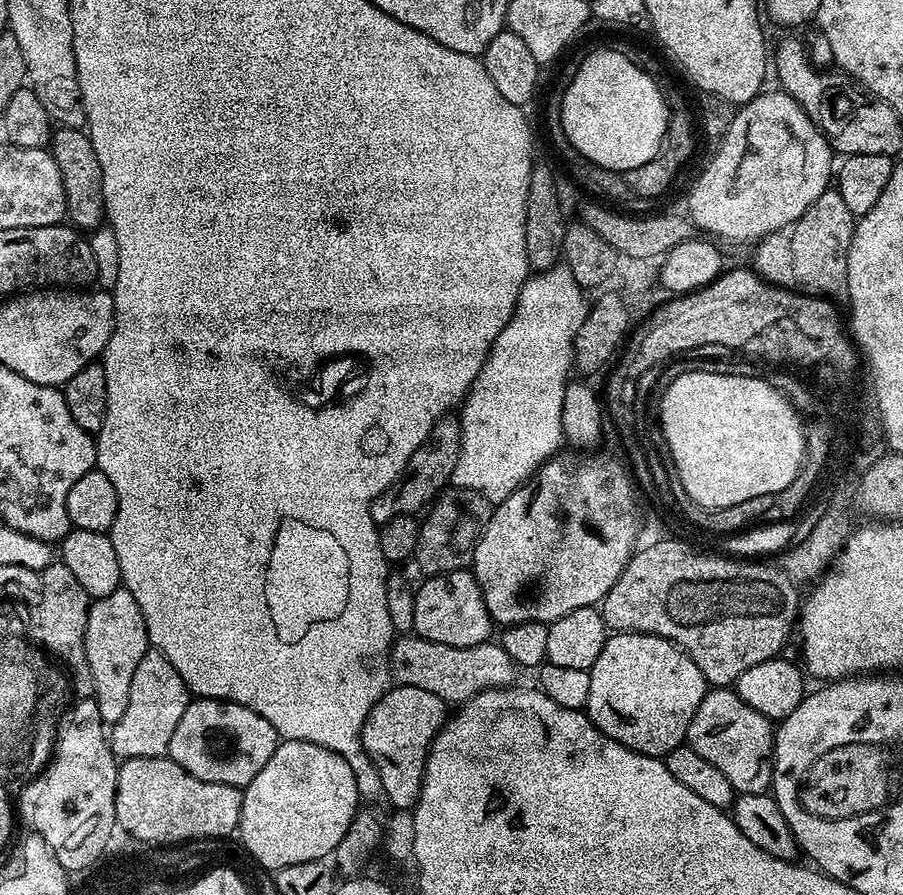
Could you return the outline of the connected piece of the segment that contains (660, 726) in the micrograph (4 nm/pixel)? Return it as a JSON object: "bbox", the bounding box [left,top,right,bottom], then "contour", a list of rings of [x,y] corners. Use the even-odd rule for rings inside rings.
{"bbox":[586,633,708,758],"contour":[[[613,633],[590,669],[590,698],[586,715],[607,737],[622,742],[638,753],[662,758],[687,739],[689,724],[708,691],[708,683],[698,666],[675,643],[644,633]]]}

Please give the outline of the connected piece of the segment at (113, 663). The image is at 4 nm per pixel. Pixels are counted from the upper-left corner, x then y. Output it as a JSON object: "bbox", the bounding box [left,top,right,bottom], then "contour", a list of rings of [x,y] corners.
{"bbox":[84,586,150,726],"contour":[[[121,586],[89,603],[84,649],[90,674],[94,678],[94,699],[98,714],[102,714],[105,725],[111,726],[116,724],[126,711],[134,670],[138,670],[138,662],[142,662],[142,658],[150,651],[146,622],[130,590]]]}

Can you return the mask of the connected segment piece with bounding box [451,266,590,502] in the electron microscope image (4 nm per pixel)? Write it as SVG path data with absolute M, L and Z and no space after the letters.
M555 266L529 275L510 322L494 342L478 378L472 383L459 409L460 453L451 479L455 487L469 488L489 502L499 502L514 494L514 490L531 480L543 464L559 453L556 451L564 440L562 398L564 388L570 382L568 371L571 373L574 368L572 343L590 307L589 301L584 301L584 296L585 289L574 280L571 270L565 266Z

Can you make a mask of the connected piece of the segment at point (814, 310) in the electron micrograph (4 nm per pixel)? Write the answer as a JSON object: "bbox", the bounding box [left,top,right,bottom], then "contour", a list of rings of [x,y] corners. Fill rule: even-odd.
{"bbox":[611,266,857,380],"contour":[[[748,266],[730,268],[721,271],[720,275],[704,288],[668,298],[672,300],[666,301],[637,332],[635,329],[627,337],[626,347],[619,357],[624,361],[624,368],[611,369],[616,374],[616,380],[620,380],[620,376],[643,377],[655,364],[660,364],[679,352],[680,355],[687,354],[692,349],[692,344],[708,344],[713,349],[727,350],[731,344],[748,340],[752,332],[760,332],[764,324],[772,324],[776,316],[785,314],[802,314],[810,318],[814,334],[817,338],[822,338],[822,346],[828,351],[828,356],[840,360],[840,364],[845,366],[850,362],[857,362],[853,341],[846,331],[845,321],[844,324],[840,321],[840,312],[836,309],[839,307],[833,301],[811,294],[801,294],[799,291],[792,292],[791,287],[770,284]]]}

